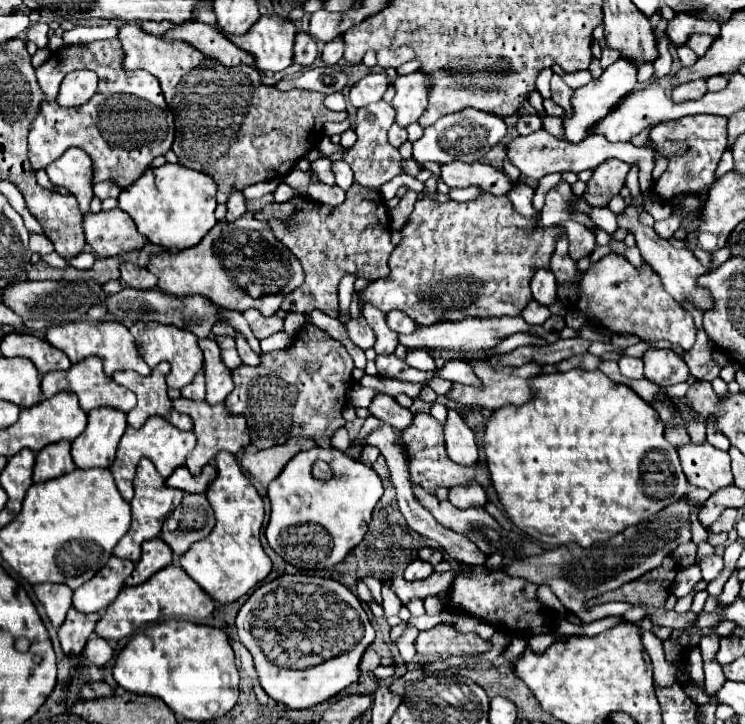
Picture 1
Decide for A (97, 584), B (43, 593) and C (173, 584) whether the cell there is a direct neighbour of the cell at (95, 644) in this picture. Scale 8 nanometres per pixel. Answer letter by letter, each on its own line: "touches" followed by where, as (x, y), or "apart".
A: apart
B: apart
C: touches (102, 637)

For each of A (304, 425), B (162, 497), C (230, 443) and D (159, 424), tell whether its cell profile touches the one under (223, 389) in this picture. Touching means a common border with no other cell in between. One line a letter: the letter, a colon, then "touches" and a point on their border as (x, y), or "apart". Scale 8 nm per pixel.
A: touches (233, 385)
B: apart
C: touches (213, 404)
D: apart

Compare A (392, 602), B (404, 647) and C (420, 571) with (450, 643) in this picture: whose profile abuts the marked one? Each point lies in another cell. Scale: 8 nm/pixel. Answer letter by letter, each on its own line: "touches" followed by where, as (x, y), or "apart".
A: apart
B: touches (414, 642)
C: apart

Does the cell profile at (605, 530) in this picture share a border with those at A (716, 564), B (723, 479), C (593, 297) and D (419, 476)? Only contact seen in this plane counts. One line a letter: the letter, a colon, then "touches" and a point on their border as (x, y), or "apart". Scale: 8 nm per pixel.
A: apart
B: touches (682, 469)
C: apart
D: touches (489, 475)

